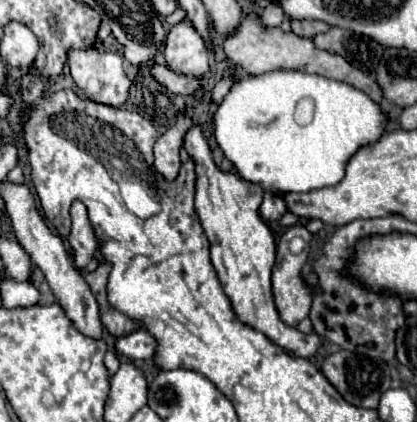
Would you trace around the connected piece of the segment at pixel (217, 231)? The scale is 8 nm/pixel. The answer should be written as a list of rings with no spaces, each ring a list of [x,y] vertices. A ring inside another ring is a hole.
[[[194,124],[184,134],[182,148],[196,162],[194,206],[210,242],[210,260],[218,272],[224,292],[232,300],[234,312],[242,322],[264,332],[274,344],[294,352],[296,356],[308,358],[316,354],[320,338],[314,332],[302,334],[296,328],[284,324],[274,304],[272,266],[276,263],[276,242],[269,225],[258,214],[258,206],[264,198],[264,188],[216,166],[202,124]]]

